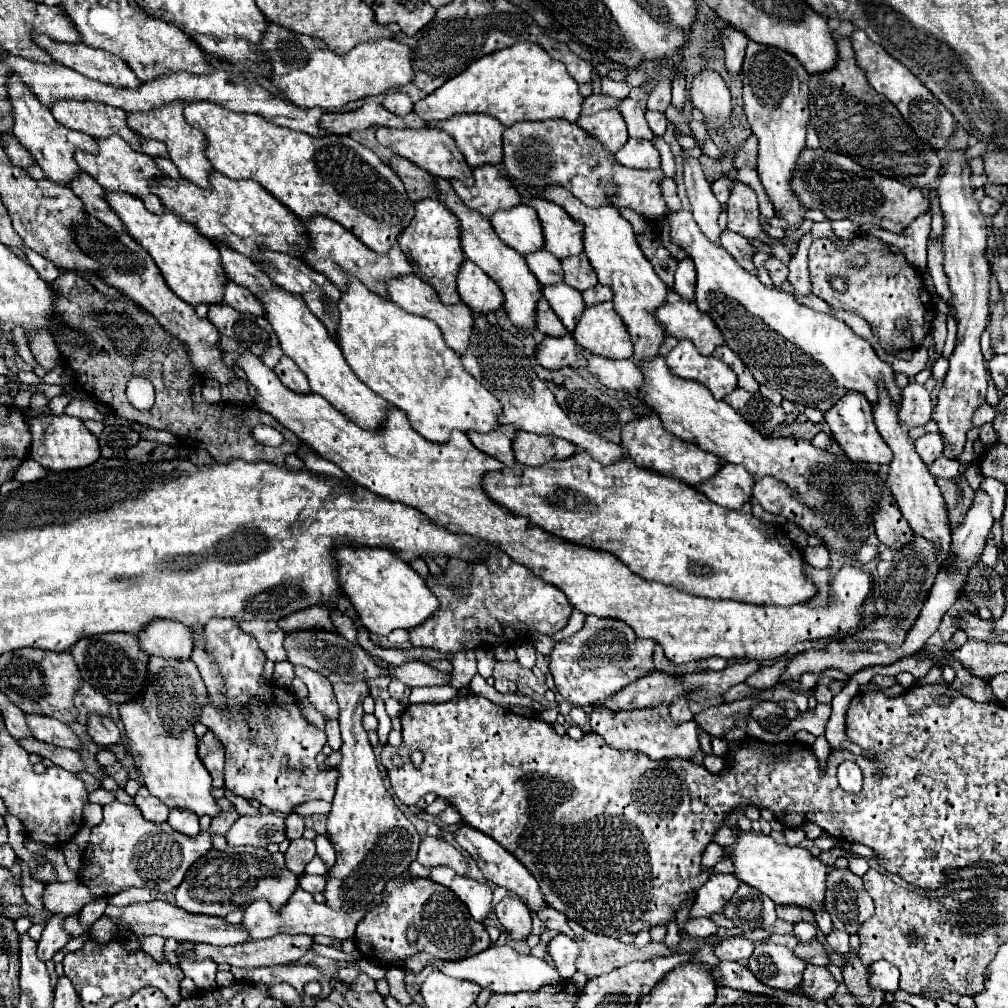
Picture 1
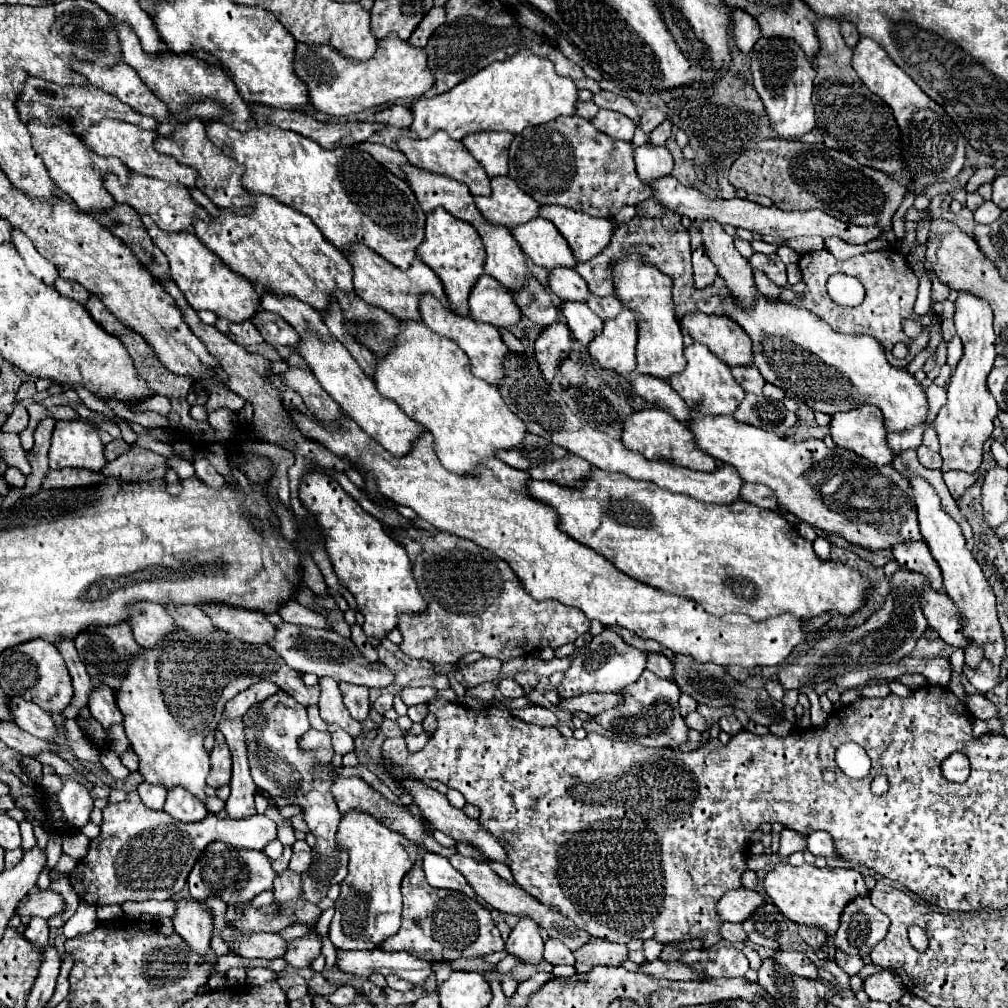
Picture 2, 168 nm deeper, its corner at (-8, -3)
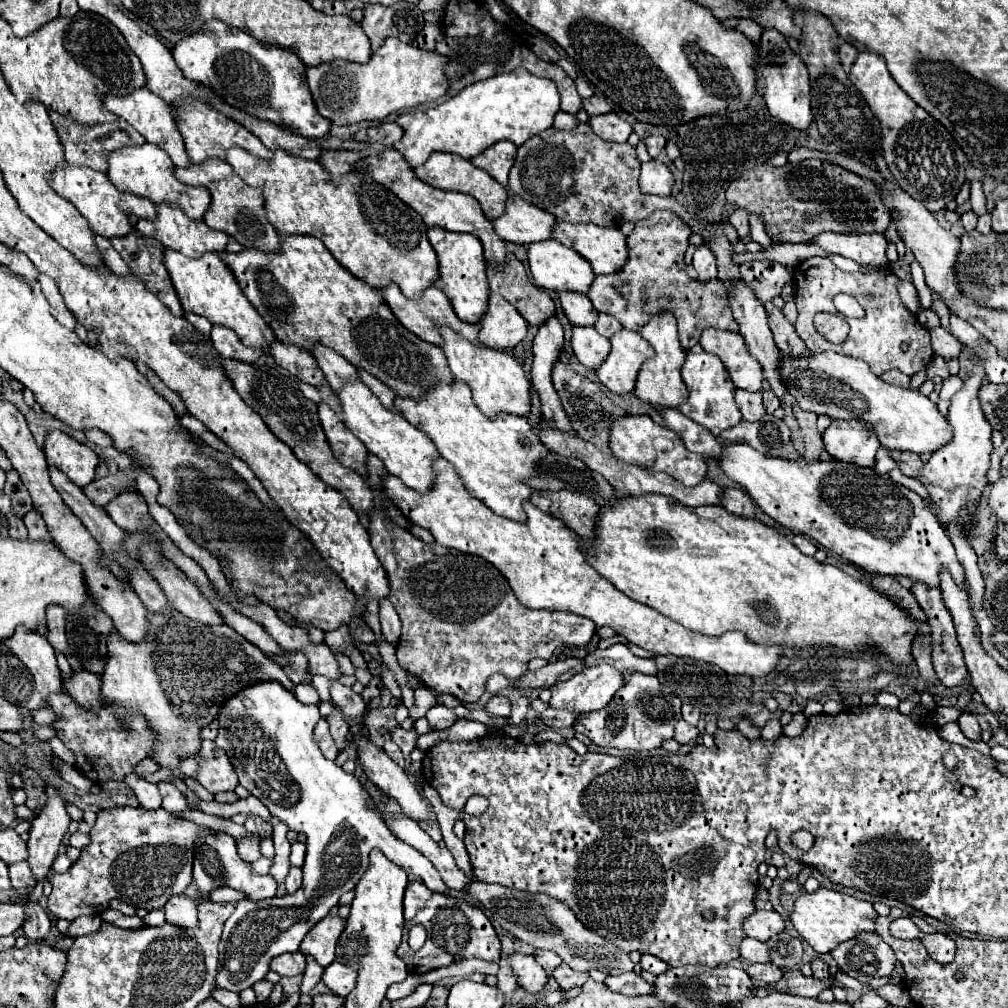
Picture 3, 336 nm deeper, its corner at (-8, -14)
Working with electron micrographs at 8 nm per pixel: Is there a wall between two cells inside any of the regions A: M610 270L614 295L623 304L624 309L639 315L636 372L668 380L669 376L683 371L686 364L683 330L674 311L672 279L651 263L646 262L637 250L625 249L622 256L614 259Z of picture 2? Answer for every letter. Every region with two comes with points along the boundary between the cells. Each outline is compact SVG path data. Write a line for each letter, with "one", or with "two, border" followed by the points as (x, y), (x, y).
A: one

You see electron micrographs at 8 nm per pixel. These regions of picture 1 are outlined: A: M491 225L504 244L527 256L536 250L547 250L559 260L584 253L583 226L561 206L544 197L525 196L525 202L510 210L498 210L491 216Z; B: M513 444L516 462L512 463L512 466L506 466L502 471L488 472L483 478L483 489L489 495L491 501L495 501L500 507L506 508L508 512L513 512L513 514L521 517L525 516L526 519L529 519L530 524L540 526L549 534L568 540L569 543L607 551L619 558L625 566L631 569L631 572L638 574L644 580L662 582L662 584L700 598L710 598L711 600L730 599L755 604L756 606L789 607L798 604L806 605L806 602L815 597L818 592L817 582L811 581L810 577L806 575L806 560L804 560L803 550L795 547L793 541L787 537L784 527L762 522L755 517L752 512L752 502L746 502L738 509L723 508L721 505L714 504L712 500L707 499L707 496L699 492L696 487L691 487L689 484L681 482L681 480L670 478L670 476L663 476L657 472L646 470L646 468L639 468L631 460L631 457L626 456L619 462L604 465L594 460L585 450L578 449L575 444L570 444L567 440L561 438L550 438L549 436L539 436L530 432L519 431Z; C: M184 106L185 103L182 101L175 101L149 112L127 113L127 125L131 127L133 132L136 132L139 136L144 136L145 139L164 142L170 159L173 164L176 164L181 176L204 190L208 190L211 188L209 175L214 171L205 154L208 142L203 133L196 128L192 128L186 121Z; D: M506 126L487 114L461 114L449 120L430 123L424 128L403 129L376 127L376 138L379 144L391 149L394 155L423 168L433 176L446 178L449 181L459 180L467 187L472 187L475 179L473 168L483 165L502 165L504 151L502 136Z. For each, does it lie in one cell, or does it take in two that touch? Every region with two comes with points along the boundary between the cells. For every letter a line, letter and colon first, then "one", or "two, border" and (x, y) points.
A: two, border (525, 202), (534, 209), (541, 224), (544, 248)
B: two, border (578, 450), (564, 459), (550, 459), (537, 466), (516, 462)
C: one
D: two, border (429, 126), (442, 129), (453, 140), (456, 148), (472, 168)

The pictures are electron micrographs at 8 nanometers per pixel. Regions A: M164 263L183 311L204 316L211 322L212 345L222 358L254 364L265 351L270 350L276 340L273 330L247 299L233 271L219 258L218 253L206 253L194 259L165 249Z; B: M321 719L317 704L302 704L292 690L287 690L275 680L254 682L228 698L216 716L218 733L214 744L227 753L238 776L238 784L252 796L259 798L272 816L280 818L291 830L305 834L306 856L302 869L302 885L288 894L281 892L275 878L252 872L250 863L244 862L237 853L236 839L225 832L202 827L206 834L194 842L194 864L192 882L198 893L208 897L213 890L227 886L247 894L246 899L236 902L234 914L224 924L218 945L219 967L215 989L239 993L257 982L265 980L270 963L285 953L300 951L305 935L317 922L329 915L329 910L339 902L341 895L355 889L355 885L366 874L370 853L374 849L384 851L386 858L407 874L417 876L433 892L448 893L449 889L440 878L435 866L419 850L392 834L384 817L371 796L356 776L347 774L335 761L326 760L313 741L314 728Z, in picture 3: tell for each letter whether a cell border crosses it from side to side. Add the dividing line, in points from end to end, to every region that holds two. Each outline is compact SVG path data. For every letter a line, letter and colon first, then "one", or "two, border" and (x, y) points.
A: two, border (212, 325), (215, 323), (224, 325), (245, 345), (260, 348), (264, 351)
B: two, border (279, 893), (255, 901), (246, 899)

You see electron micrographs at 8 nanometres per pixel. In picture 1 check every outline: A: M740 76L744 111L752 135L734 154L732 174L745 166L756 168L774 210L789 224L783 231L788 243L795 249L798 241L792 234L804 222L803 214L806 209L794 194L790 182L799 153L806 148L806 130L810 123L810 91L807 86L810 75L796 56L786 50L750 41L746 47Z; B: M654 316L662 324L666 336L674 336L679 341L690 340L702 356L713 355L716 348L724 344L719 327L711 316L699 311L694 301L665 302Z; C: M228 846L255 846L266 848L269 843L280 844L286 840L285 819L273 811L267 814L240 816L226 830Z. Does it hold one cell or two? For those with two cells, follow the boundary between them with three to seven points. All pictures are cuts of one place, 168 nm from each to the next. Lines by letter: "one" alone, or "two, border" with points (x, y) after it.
A: two, border (752, 135), (757, 140), (756, 167)
B: one
C: one

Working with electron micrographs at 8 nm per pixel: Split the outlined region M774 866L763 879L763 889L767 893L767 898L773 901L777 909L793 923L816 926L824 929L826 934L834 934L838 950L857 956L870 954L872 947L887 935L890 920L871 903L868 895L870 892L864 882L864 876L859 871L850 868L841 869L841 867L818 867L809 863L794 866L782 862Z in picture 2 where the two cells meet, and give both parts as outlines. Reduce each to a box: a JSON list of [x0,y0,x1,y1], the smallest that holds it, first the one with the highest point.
[[763,862,870,934],[834,895,890,955]]

